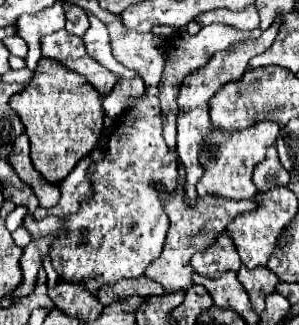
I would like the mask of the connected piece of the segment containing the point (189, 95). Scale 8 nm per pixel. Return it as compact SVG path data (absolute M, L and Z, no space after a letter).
M275 16L273 24L255 40L255 42L239 42L235 44L233 48L229 48L227 52L219 52L215 54L209 64L197 72L193 72L191 76L187 76L181 84L181 92L179 92L179 118L177 118L177 154L179 154L179 160L181 164L185 166L185 184L183 184L183 194L187 196L187 206L195 204L197 200L197 182L199 178L203 176L203 166L199 162L199 150L203 146L203 140L205 136L213 130L209 126L209 118L207 118L207 112L209 112L209 100L211 96L215 96L215 92L219 92L219 88L223 88L223 84L227 82L237 82L243 78L243 74L247 72L247 62L251 60L251 56L257 56L259 52L265 52L273 40L277 38L279 34L279 28L281 28L281 22L283 16Z

